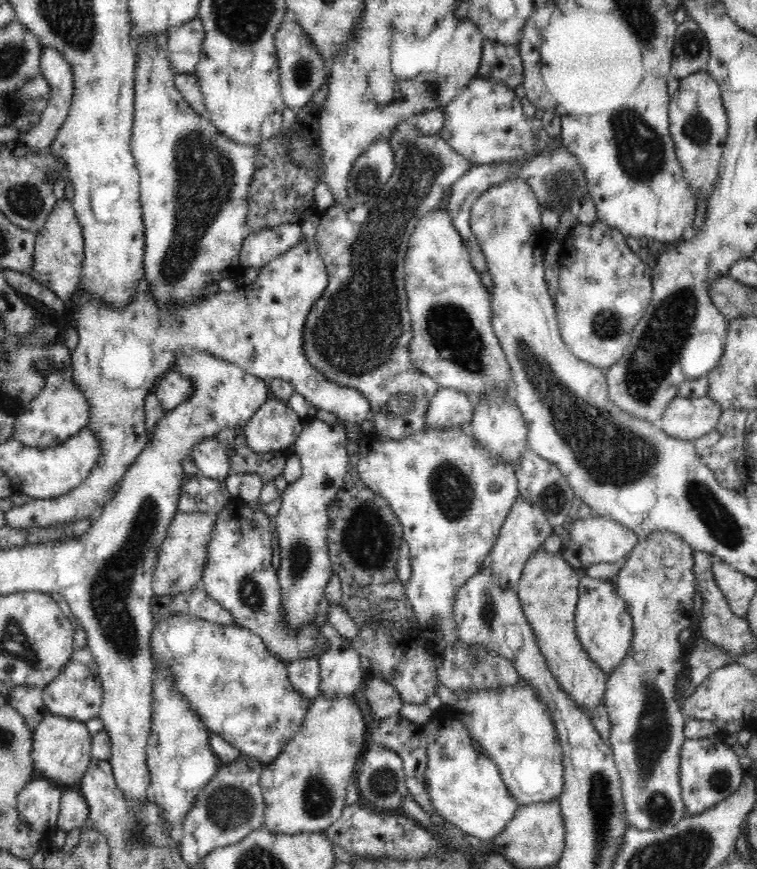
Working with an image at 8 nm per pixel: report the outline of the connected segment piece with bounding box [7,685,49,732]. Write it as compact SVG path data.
M15 685L7 694L7 701L24 717L30 731L34 732L44 717L49 714L43 703L42 687Z

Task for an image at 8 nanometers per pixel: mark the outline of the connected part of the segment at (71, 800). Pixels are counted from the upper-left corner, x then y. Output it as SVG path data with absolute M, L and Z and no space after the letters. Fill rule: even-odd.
M79 789L64 792L61 798L61 807L58 813L58 828L70 831L84 824L89 815L89 806Z

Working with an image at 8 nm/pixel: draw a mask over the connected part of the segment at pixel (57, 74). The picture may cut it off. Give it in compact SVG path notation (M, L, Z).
M43 46L41 48L40 70L42 76L50 85L50 98L47 107L41 112L40 120L37 124L32 125L32 128L26 132L20 132L19 140L25 144L32 152L42 152L53 143L57 137L58 131L65 123L68 111L73 99L73 74L72 67L66 62L61 52L55 48Z

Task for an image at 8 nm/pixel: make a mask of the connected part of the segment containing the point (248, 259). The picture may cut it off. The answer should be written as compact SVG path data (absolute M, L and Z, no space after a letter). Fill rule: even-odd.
M285 222L274 228L249 231L244 237L240 261L244 268L262 268L300 244L302 229L299 223Z

